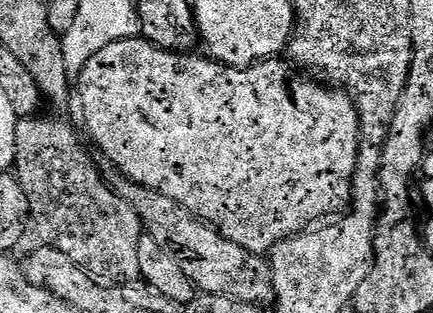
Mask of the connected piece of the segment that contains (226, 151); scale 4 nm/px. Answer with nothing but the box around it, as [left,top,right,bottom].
[77,36,361,254]

